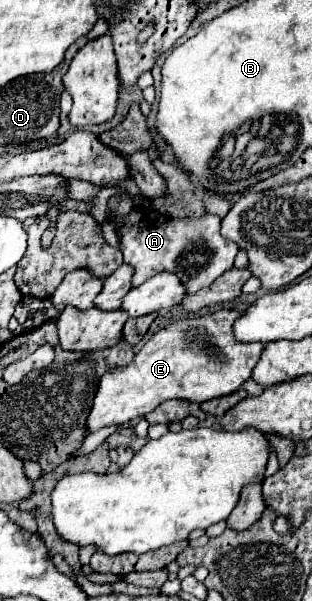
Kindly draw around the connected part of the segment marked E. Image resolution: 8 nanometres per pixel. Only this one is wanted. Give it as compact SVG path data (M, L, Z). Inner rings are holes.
M220 309L202 317L178 319L156 331L136 353L132 363L124 367L114 367L102 375L98 393L94 395L92 409L86 421L86 433L94 433L110 425L124 425L130 419L142 419L146 413L154 411L162 401L174 397L202 403L214 397L230 395L236 389L240 389L242 383L250 379L264 345L242 345L232 337L232 323L238 317L240 311ZM198 339L204 339L204 349L196 347ZM208 345L212 345L214 351L218 351L218 359L214 355L208 355Z

